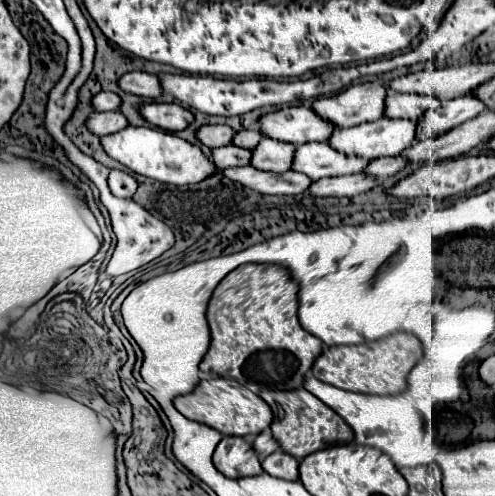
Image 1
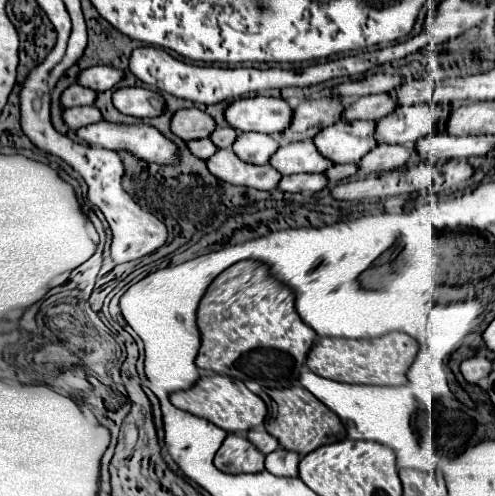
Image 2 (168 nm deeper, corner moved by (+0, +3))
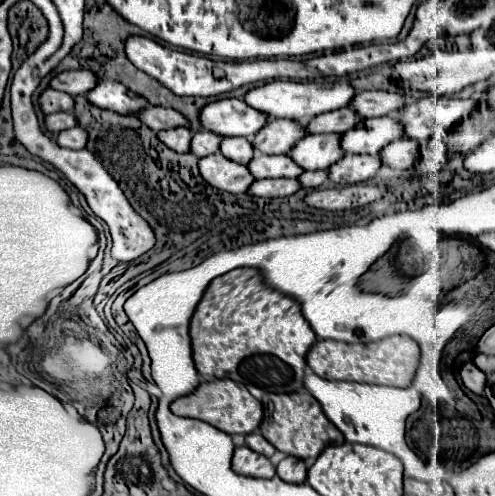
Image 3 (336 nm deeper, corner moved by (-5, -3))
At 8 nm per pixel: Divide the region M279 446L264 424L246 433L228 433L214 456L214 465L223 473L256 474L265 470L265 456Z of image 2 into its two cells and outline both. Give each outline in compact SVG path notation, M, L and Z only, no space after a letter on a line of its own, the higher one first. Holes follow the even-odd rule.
M264 424L255 427L255 429L251 429L245 435L248 441L251 441L251 444L255 445L265 455L269 455L269 453L275 451L280 446L277 439L269 434Z
M228 433L214 456L215 468L228 474L256 474L265 470L265 454L248 441L245 433Z

